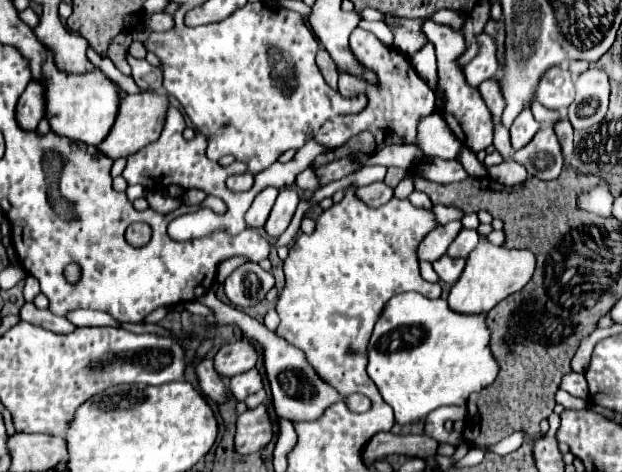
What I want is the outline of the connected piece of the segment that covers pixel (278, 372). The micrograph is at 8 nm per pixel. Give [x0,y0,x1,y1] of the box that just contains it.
[200,291,371,423]

